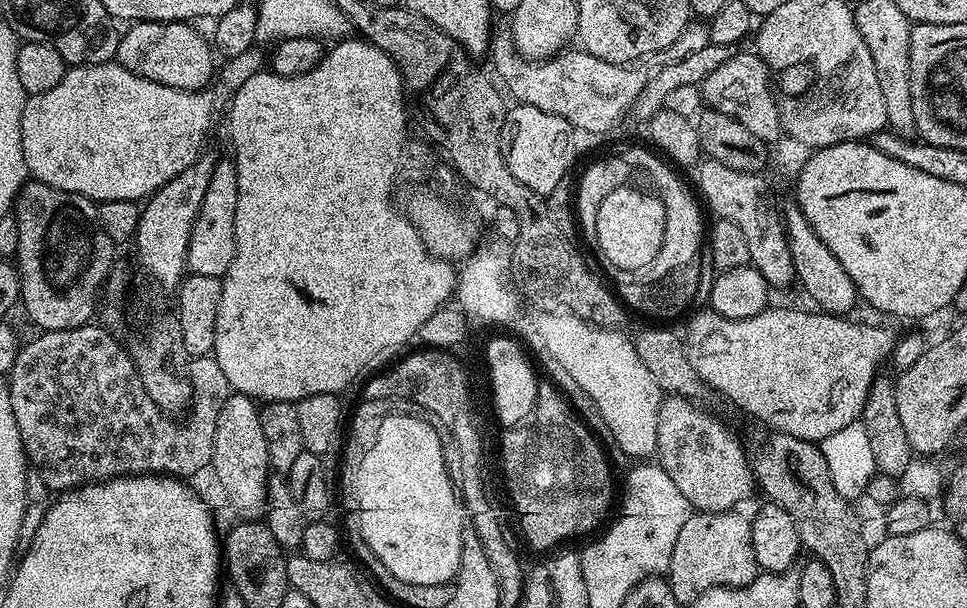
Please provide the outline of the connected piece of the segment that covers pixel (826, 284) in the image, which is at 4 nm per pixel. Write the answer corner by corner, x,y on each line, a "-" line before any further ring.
795,206
783,209
782,219
784,221
784,232
788,236
790,258
794,260
794,270
798,284
804,287
804,292
813,300
817,309
830,312
833,316
847,317
848,312
855,304
858,304
858,293
850,274
842,267
842,262
830,254
830,246
814,234
814,226
806,222
802,210

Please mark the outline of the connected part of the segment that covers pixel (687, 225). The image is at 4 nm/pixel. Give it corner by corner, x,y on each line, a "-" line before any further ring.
634,146
622,150
620,155
629,168
629,177
658,176
657,191
666,210
666,230
662,234
662,246
658,250
658,258
654,258
650,266
642,269
644,280
657,280
662,278
662,274
670,274
670,270
683,266
684,263
695,260
701,255
699,252
702,252
702,245
706,240
706,216
701,211
696,216
696,220
692,220
692,207
698,203
697,197
691,196
684,189
683,182
672,173
673,167
649,147

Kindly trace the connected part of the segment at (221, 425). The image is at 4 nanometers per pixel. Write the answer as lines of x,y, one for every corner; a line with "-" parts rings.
229,394
226,402
220,405
218,426
214,426
214,454
211,456
210,471
216,475
220,488
226,499
232,503
232,508
240,518
256,518
263,513
264,499
268,493
268,478
270,465
266,454
266,438
262,434
260,408
257,401
250,396

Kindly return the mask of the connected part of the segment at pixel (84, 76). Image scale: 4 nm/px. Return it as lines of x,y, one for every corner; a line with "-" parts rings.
254,46
250,50
242,50
242,54
225,59
224,65
219,65
218,71
215,73
214,79
207,88
200,89
199,92
187,92
186,90
178,90
170,86
162,86
160,82
150,82
150,78
142,78
138,74
134,74
130,70
126,70
121,64
109,62
106,64
82,64
72,66
65,71
62,82
58,82
58,86
53,86
51,90
46,90
46,94
34,94
27,97
24,101
24,109
22,110
22,154
26,158
26,166
33,179
42,181
44,185
52,186
54,189
66,190
68,193
78,193
101,204
106,201
141,201
147,199
178,174
182,174
182,170
186,170
186,166
190,166
196,160
198,155
196,144
200,144
204,140
204,135
212,128
212,123
216,120
216,115
223,113
228,105
232,103
232,96
238,90
238,86
242,86
242,82
246,82
251,76
259,76
266,68
266,52
263,47

